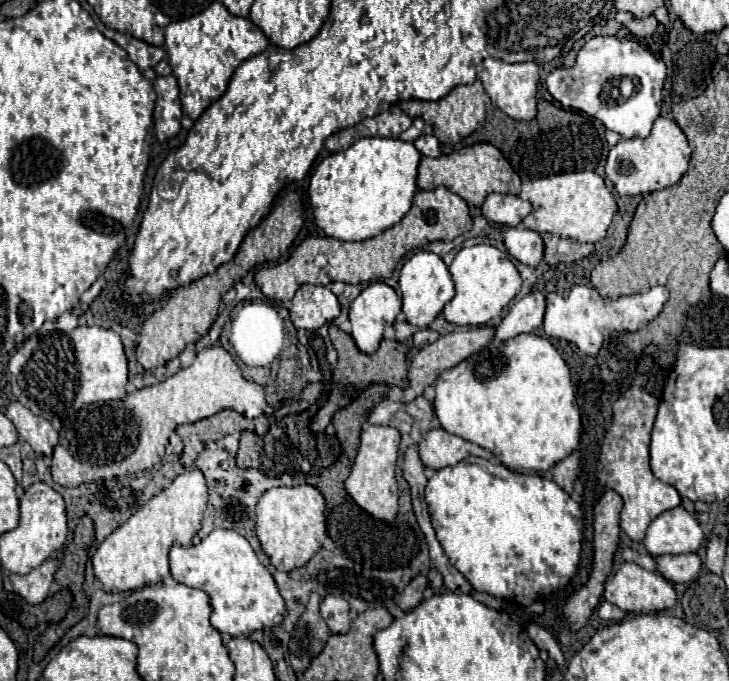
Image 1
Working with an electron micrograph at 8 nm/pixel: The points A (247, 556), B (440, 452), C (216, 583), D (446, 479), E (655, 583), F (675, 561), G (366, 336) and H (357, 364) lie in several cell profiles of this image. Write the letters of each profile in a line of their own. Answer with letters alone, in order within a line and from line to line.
A C
B
D
E
F
G
H

